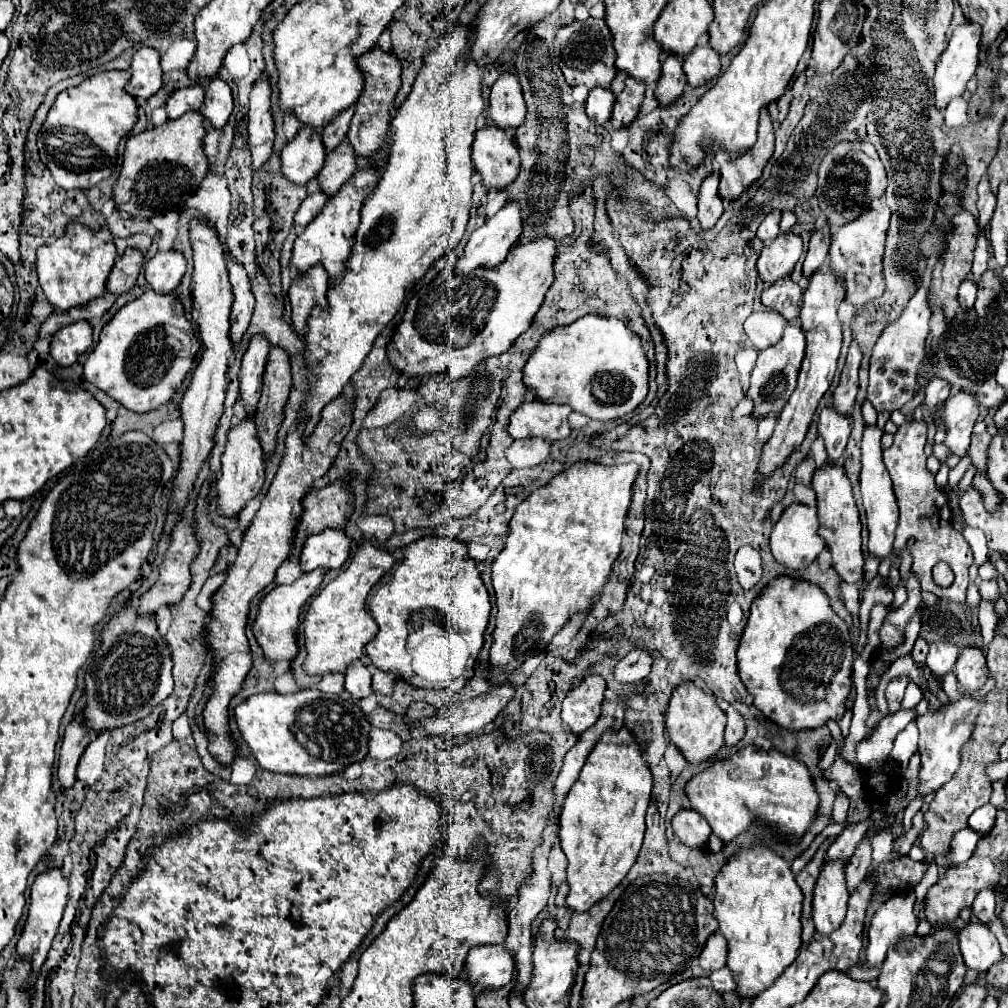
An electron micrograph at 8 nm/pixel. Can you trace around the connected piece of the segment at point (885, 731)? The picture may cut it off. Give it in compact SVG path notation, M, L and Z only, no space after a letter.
M903 708L899 712L889 714L879 722L877 730L873 730L873 734L863 740L857 746L857 762L861 764L861 768L869 768L871 764L879 764L883 760L887 760L891 748L893 748L893 740L895 736L903 730L913 718L916 716L915 708Z

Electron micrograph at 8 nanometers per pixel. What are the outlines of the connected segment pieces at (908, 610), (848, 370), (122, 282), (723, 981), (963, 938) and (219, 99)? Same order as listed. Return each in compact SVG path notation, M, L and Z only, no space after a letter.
M909 576L909 580L907 580L907 594L909 594L907 602L899 610L895 610L891 616L885 616L885 622L889 622L891 626L897 626L897 630L901 634L905 634L907 624L911 622L911 618L915 616L915 612L921 604L921 588L913 576Z
M853 340L851 346L849 346L845 368L841 372L839 386L833 392L833 406L841 414L849 414L851 408L853 408L853 404L855 404L855 396L857 396L857 390L859 390L859 366L861 366L861 358L863 358L861 348Z
M133 248L125 250L125 254L117 258L107 278L107 290L115 296L129 292L135 286L135 280L141 272L141 264L143 264L143 254L139 250L133 250Z
M727 966L721 968L721 970L711 972L709 978L713 980L713 988L717 992L727 992L727 990L733 990L733 986L737 986L737 980L733 978L733 974L731 974L731 970Z
M971 922L959 930L959 946L963 960L977 972L989 970L1001 960L1001 950L995 934L981 922Z
M221 78L207 82L205 102L203 102L203 110L201 110L205 120L209 120L209 124L221 132L221 128L227 126L231 112L233 112L231 88Z

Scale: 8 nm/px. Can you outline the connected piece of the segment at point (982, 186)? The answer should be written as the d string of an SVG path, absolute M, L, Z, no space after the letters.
M983 178L977 186L977 192L979 192L979 200L977 200L977 210L979 210L979 230L985 232L989 222L991 222L991 216L993 216L993 210L995 210L995 196L991 194L989 190L989 182L987 178Z

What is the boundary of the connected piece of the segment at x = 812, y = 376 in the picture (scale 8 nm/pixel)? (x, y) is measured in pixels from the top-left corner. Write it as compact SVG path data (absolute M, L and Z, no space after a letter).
M825 228L823 232L815 230L815 234L809 242L807 258L803 262L803 276L807 280L811 278L809 288L803 294L803 310L801 310L801 330L807 340L807 350L805 350L805 358L803 358L803 364L799 370L797 388L791 394L783 412L779 414L779 422L775 426L773 436L763 446L763 454L759 460L759 476L761 478L769 478L769 474L773 474L773 470L777 470L777 466L783 466L787 462L787 458L791 456L791 452L803 442L803 438L809 430L809 424L813 420L813 414L819 406L819 400L829 390L833 374L837 370L837 358L839 358L839 350L841 350L841 324L837 320L837 308L845 298L845 288L835 280L835 276L829 268L823 268L823 264L827 260L827 252L829 252L829 242L831 242L829 228Z

